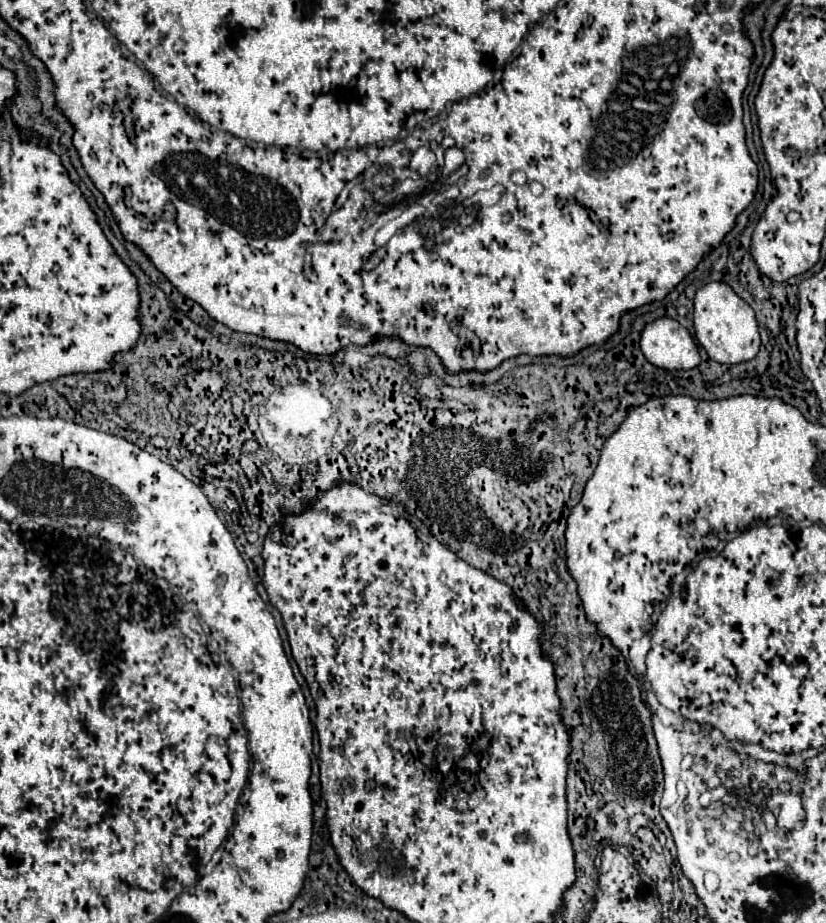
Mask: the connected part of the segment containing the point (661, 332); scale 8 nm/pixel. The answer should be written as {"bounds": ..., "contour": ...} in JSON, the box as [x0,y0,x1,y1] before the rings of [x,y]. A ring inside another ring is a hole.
{"bounds":[639,318,701,370],"contour":[[[657,318],[645,324],[639,346],[657,368],[689,370],[701,362],[691,334],[673,318]]]}

